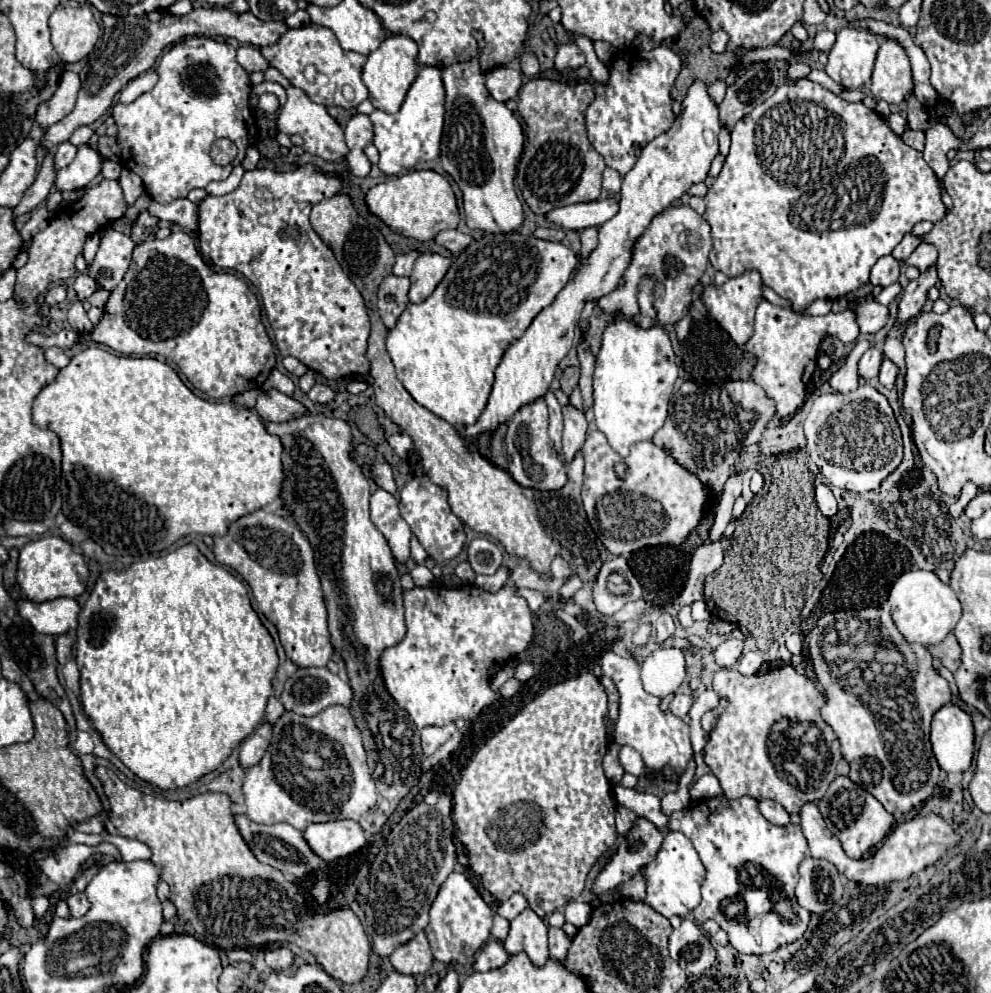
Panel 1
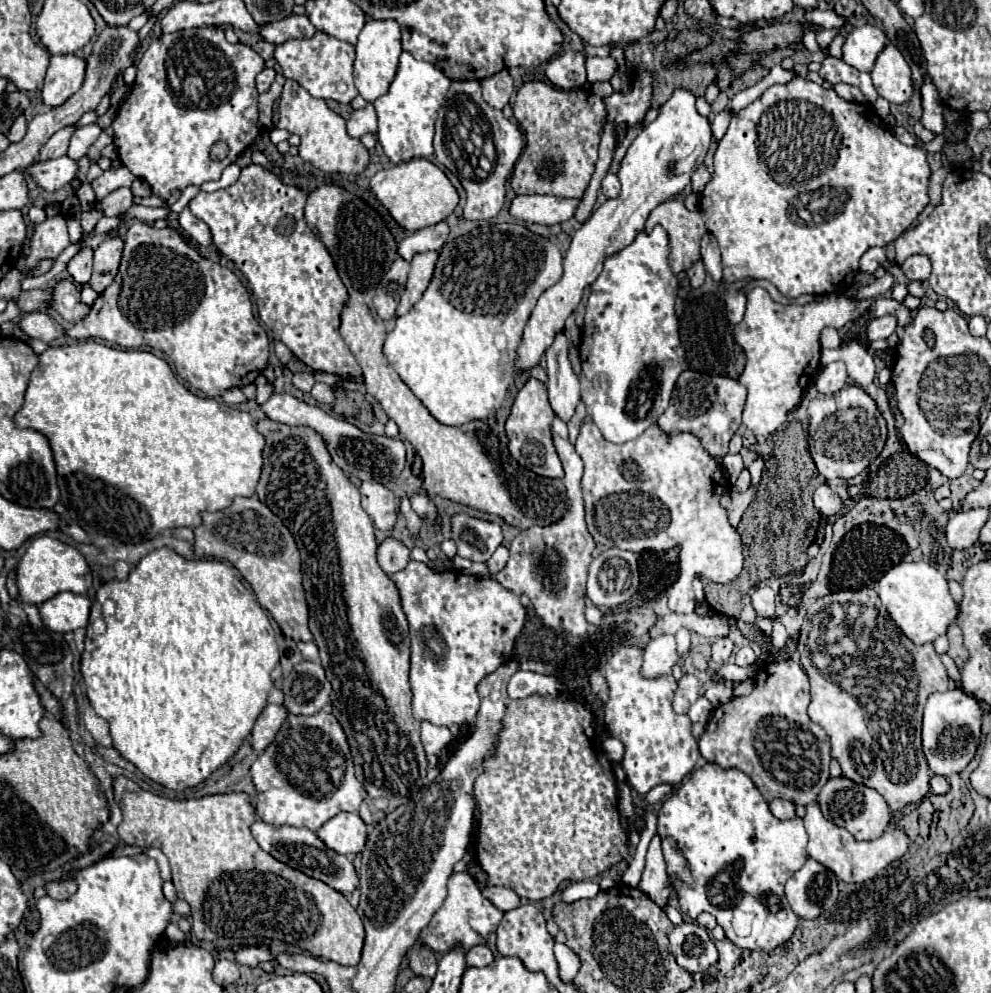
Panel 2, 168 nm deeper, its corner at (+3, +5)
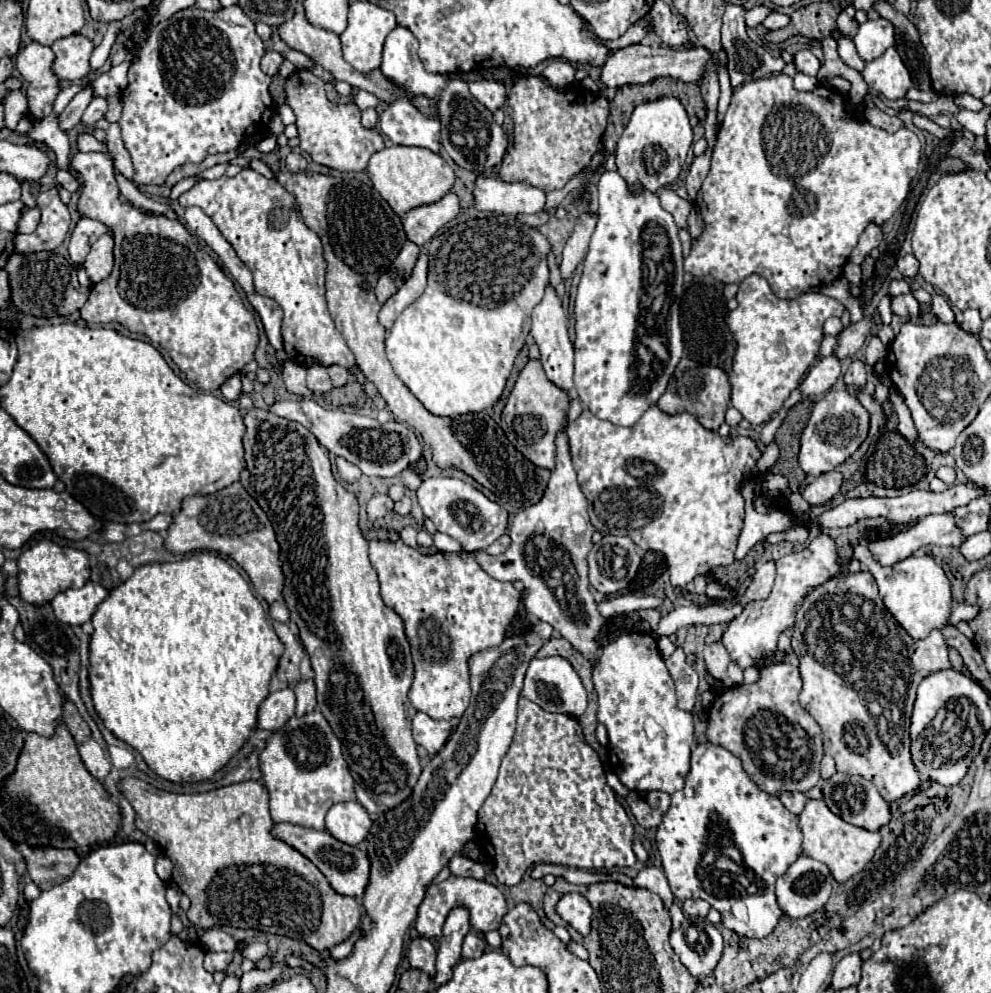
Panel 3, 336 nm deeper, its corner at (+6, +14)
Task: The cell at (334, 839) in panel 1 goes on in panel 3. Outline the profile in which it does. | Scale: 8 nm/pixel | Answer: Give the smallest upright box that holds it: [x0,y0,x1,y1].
[325,800,373,846]

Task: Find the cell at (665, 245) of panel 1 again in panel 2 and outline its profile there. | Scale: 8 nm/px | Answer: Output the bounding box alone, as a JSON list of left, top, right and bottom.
[646,199,706,273]

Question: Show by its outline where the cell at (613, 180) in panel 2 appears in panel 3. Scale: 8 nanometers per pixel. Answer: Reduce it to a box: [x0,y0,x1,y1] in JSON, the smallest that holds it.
[575,172,683,426]

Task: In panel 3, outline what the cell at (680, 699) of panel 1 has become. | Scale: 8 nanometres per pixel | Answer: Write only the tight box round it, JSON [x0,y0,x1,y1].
[667,646,699,712]

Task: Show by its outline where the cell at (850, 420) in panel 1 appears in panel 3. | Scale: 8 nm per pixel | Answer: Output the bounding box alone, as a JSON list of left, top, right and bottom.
[799,390,869,476]

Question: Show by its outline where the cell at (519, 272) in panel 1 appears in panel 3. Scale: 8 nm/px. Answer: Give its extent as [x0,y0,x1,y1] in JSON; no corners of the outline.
[385,216,549,416]

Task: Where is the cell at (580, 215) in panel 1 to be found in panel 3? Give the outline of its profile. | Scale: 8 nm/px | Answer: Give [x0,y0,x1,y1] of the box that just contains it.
[473,174,545,214]

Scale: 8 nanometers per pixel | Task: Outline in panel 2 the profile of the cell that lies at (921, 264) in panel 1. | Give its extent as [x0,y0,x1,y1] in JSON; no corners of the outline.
[900,255,930,281]

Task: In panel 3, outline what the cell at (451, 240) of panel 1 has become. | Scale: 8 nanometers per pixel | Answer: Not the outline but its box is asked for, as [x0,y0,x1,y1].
[403,190,459,246]

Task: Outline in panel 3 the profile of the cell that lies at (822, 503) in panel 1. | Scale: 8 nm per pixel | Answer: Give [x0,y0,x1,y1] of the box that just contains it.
[803,472,843,506]

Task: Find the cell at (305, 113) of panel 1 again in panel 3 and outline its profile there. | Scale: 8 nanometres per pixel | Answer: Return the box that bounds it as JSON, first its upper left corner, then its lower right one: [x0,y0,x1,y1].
[287,70,383,172]

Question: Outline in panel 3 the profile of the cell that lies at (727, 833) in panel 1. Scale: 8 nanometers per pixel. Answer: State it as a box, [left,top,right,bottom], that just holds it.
[657,742,803,938]

